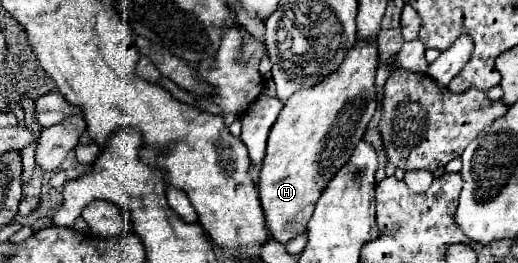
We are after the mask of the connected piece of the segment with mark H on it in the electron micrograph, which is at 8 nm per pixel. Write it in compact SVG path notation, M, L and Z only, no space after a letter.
M356 42L336 76L328 76L324 84L316 84L310 90L300 90L292 100L284 102L284 108L270 130L258 180L266 228L276 242L286 244L306 232L306 224L312 218L322 190L350 160L352 150L362 140L376 110L376 68L376 42Z

